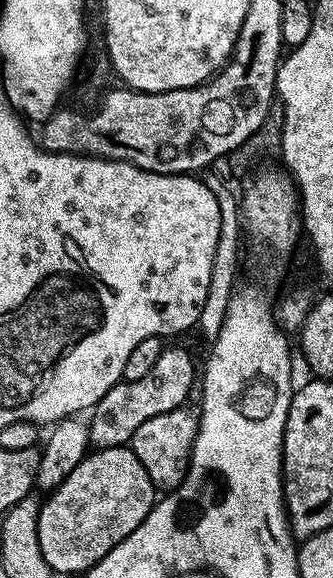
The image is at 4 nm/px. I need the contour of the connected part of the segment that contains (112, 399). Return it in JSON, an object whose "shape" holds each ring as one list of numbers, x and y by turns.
{"shape":[[164,348,157,367,145,379,136,381,122,380,112,387,95,405,89,420,89,441,96,450,112,449,118,445,126,446,131,437,145,423,145,419,153,419,153,415,161,415,165,411,173,411,184,404,183,401,191,393,191,384,197,381,197,369,191,357,183,349]]}

